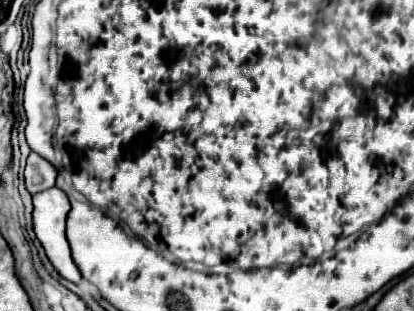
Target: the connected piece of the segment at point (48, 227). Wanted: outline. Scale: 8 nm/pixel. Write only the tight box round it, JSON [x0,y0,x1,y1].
[34,188,82,284]

